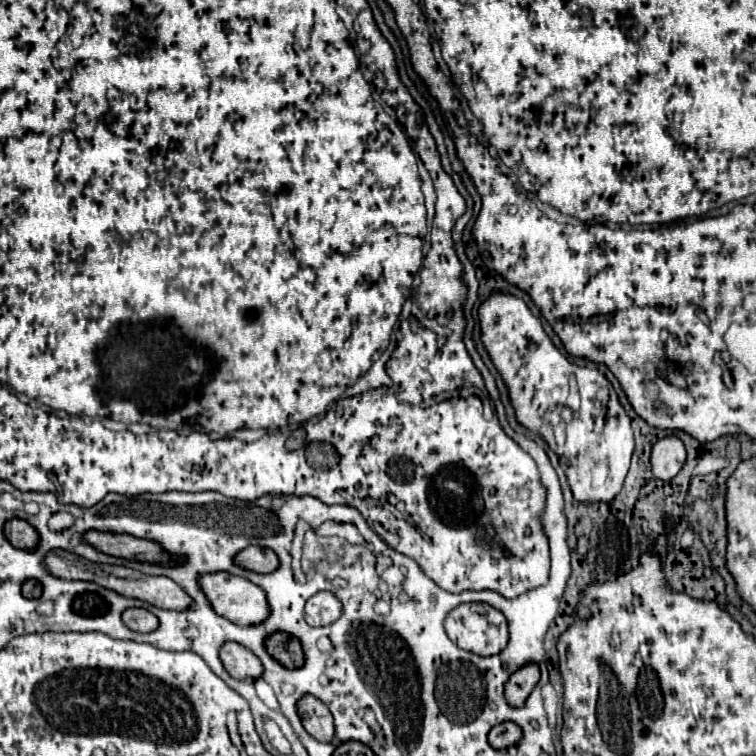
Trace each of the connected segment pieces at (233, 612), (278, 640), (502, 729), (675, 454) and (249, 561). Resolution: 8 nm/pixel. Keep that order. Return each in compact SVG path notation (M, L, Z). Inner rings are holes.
M206 573L198 577L198 585L216 615L230 619L236 625L256 625L268 617L264 591L244 577Z
M278 631L278 633L268 635L264 645L266 645L266 651L270 653L270 657L274 657L280 665L284 665L288 669L296 669L296 667L304 665L304 651L296 637Z
M512 721L500 723L492 727L488 733L488 743L494 749L506 749L510 745L516 745L520 739L522 739L522 729Z
M664 437L652 447L652 473L656 479L674 479L686 463L686 449L678 437Z
M250 545L234 557L234 563L238 567L244 567L244 569L250 569L256 573L272 573L278 565L278 557L272 553L272 549Z

